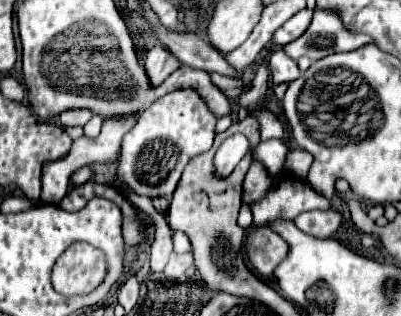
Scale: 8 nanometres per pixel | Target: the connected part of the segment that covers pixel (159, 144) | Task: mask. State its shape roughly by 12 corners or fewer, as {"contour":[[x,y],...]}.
{"contour":[[196,89],[156,99],[122,141],[118,177],[172,197],[218,117]]}

